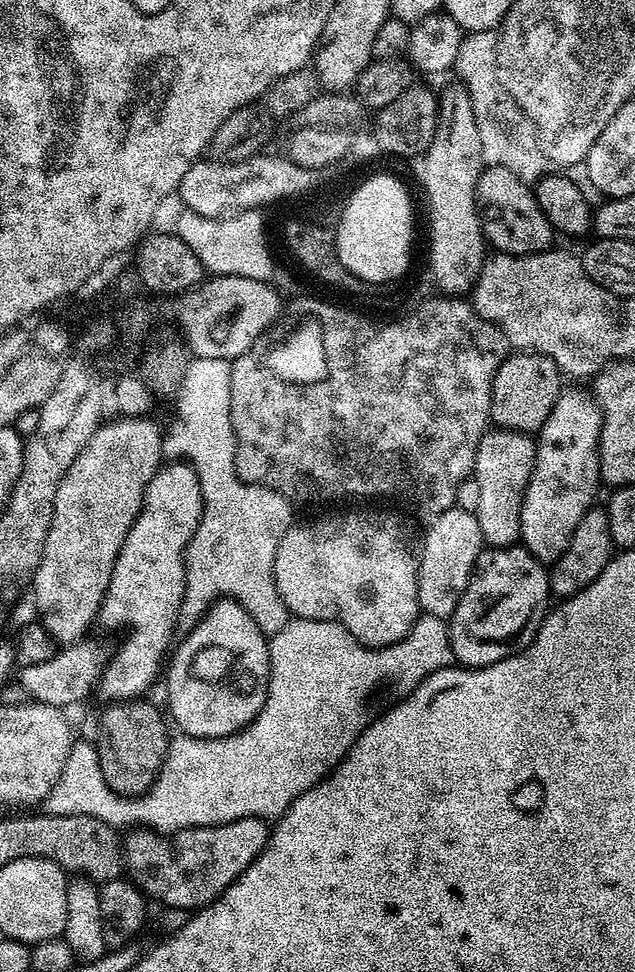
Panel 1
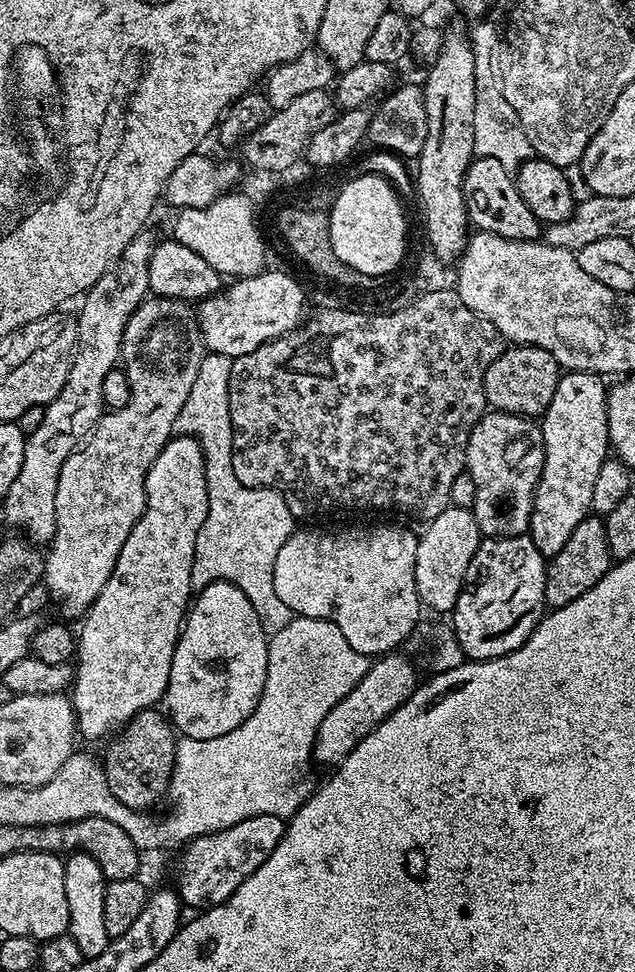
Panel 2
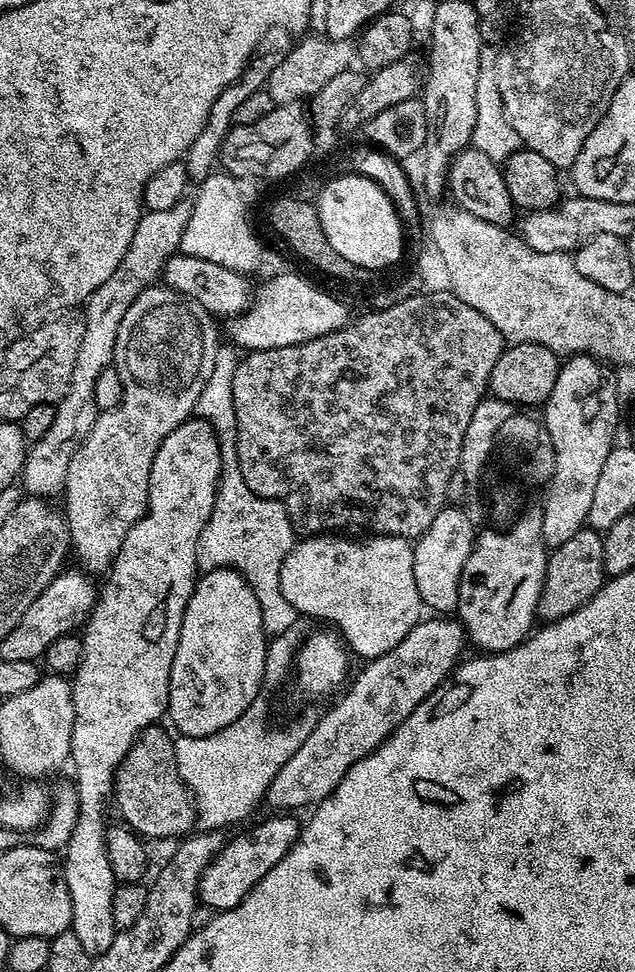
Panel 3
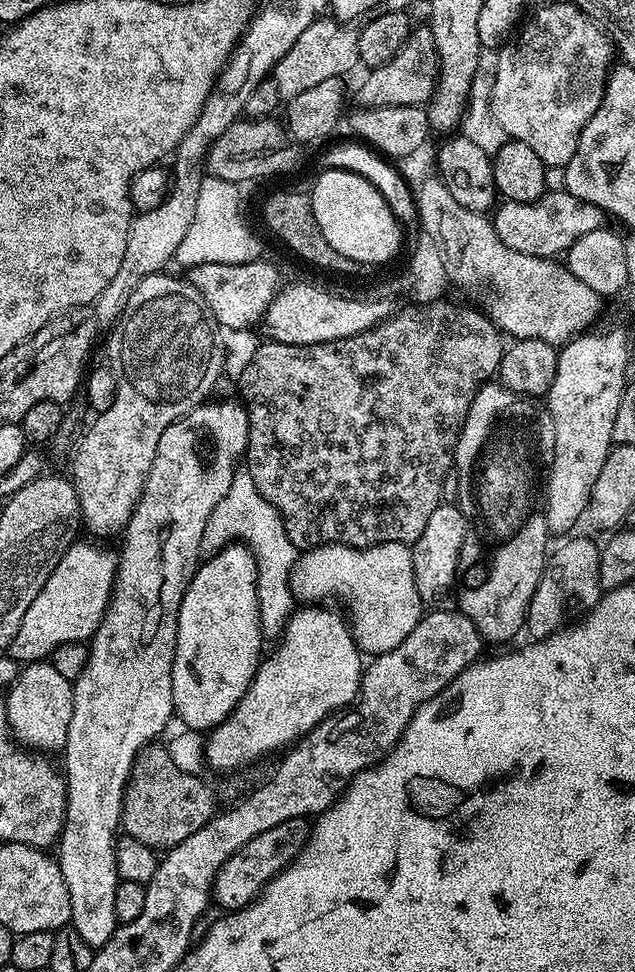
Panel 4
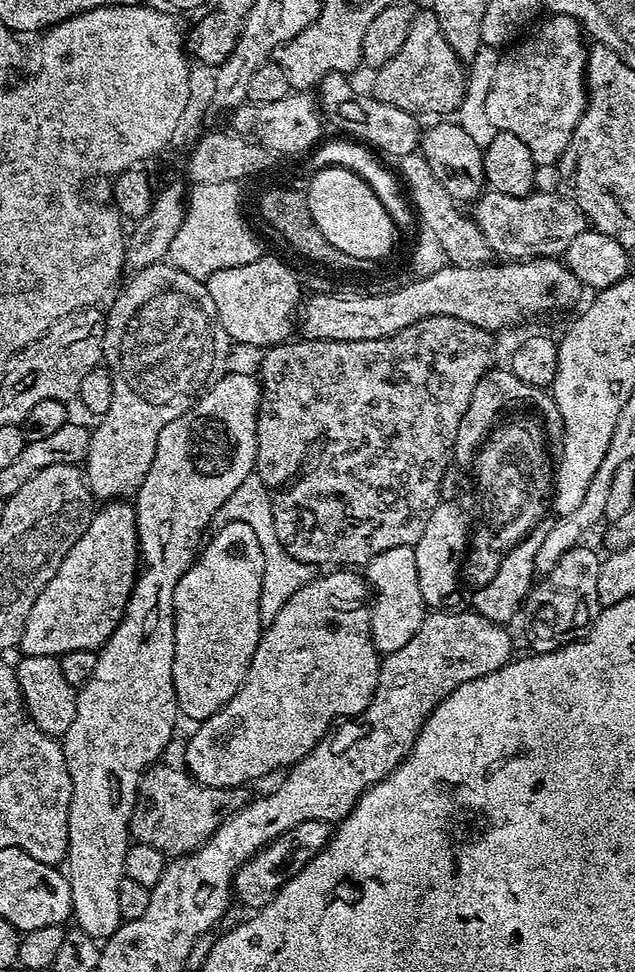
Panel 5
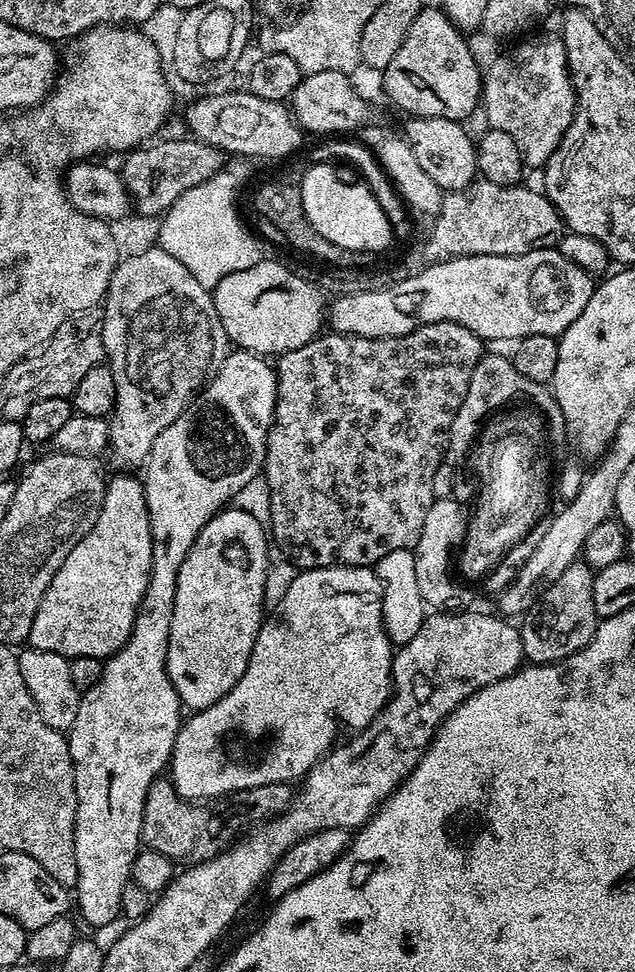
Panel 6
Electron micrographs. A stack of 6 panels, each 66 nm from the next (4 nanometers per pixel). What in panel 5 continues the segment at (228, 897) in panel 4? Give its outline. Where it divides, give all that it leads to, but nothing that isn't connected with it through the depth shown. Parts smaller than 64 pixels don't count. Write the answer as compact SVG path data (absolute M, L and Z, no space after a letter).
M307 820L259 848L232 877L235 899L240 899L246 907L252 908L248 910L265 908L276 897L278 890L288 878L302 871L328 845L328 839L332 837L333 831L333 825L329 821Z

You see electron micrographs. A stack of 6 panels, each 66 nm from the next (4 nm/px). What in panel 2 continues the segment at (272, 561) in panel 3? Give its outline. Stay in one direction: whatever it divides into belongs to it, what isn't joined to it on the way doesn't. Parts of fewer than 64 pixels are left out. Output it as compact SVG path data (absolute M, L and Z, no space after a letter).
M208 352L204 357L202 366L198 366L198 378L194 378L194 386L190 386L190 395L186 398L185 405L182 406L182 414L178 414L174 425L175 431L181 436L194 436L200 443L200 448L204 451L204 465L206 466L206 490L208 491L208 509L206 510L206 522L202 522L202 530L198 530L196 535L196 545L194 546L194 562L192 563L192 586L193 589L199 590L212 584L215 580L225 580L234 586L238 586L238 590L242 590L242 594L246 594L246 598L250 598L250 606L254 606L254 610L258 614L258 618L262 622L265 634L272 637L278 634L278 630L282 630L293 620L294 614L290 610L290 606L286 606L286 602L282 602L282 598L278 598L278 594L274 590L274 562L278 558L278 550L282 550L282 546L292 536L294 531L294 517L290 514L290 510L286 506L286 502L280 497L280 494L272 488L247 488L242 486L242 482L238 482L238 474L234 474L234 462L232 461L232 423L230 422L230 370L232 369L233 357L226 354L218 354L217 352Z

